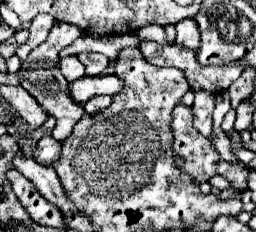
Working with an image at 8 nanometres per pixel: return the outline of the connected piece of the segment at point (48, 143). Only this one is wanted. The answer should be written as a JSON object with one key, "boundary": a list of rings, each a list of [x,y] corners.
{"boundary":[[[43,136],[33,150],[35,162],[43,164],[43,166],[57,162],[59,156],[61,156],[61,144],[57,144],[57,140],[53,136]]]}

